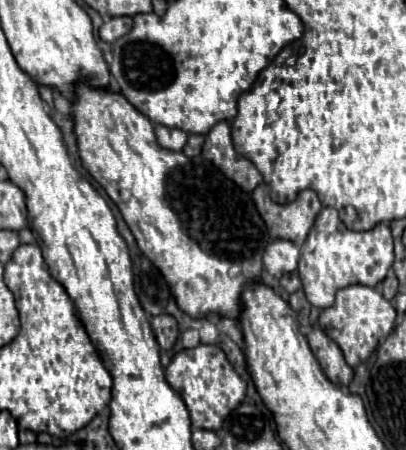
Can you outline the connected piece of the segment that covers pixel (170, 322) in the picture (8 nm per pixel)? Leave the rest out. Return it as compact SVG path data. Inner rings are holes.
M161 314L161 316L153 316L151 318L151 326L155 330L155 336L157 336L157 342L163 350L171 350L177 336L179 336L179 324L173 316L169 314Z

